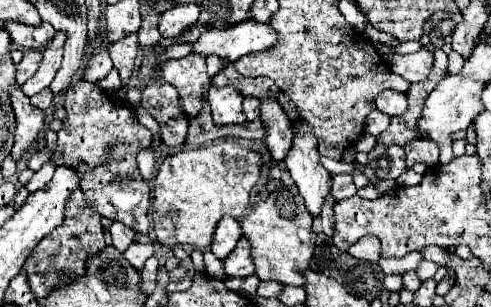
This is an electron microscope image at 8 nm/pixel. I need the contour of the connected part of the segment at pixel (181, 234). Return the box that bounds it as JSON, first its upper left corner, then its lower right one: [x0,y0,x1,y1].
[153,138,261,248]

